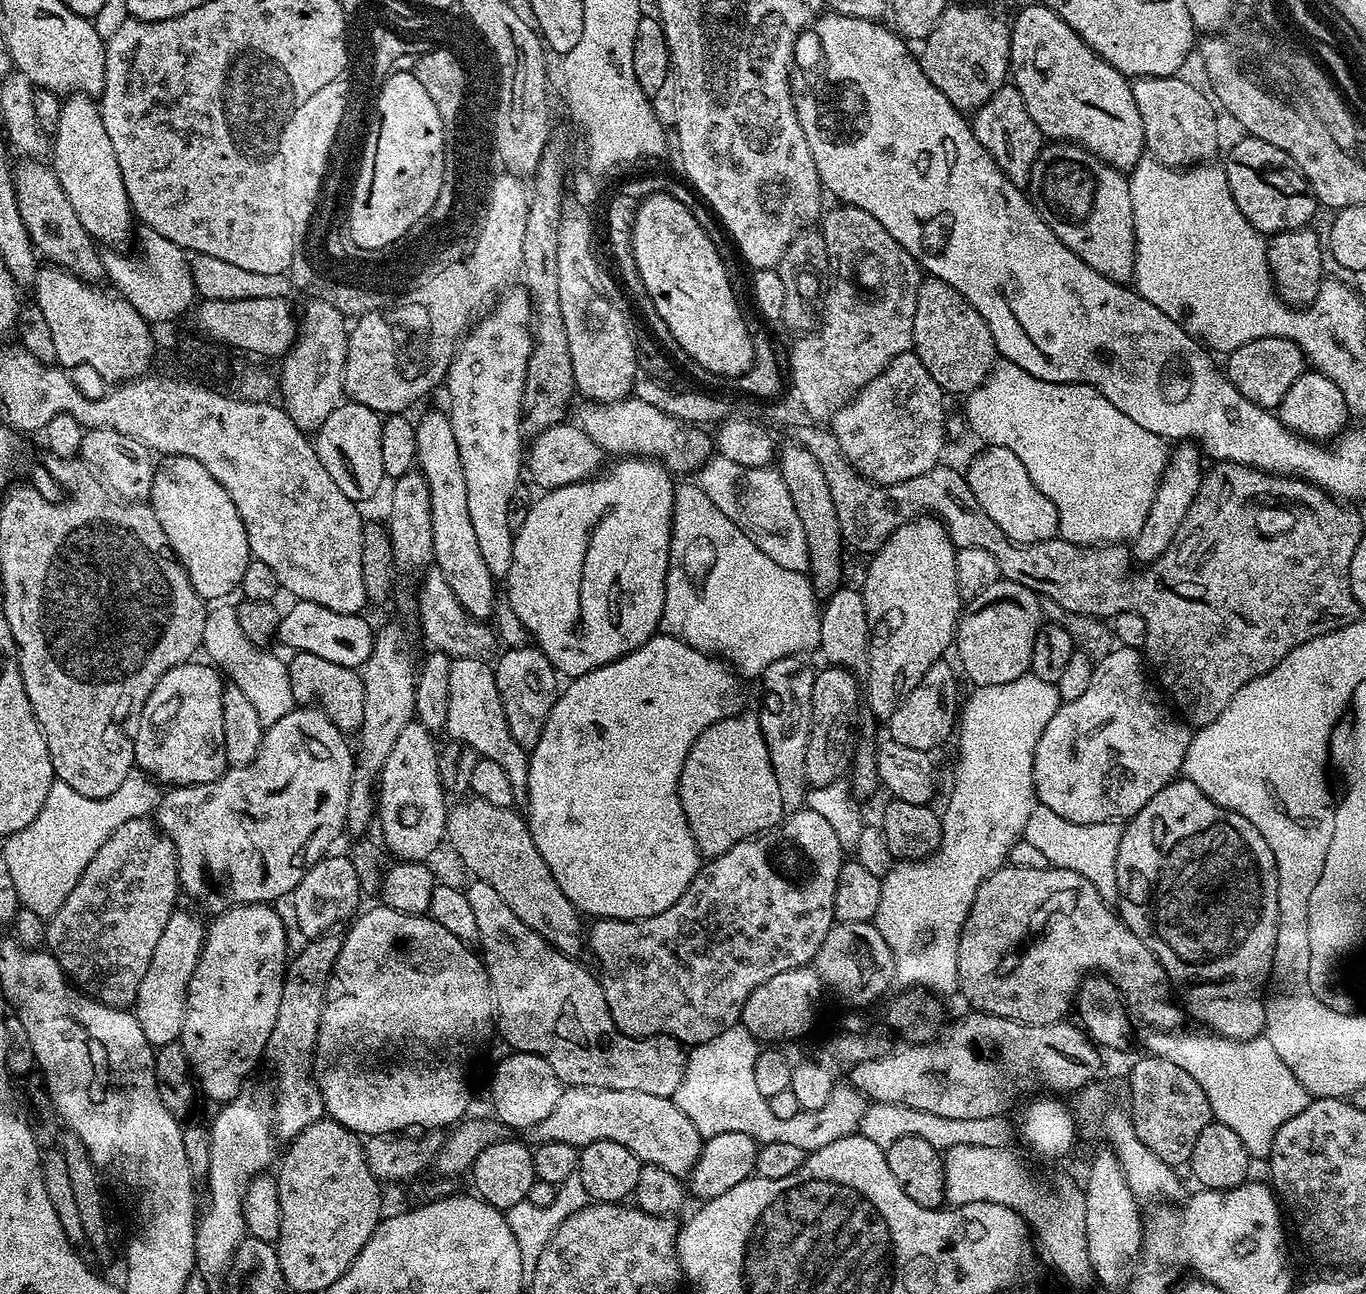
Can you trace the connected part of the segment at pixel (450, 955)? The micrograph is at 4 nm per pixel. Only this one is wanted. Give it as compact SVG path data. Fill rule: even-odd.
M375 907L369 912L361 911L347 925L348 933L343 933L340 942L340 953L336 959L334 973L335 983L340 983L340 993L336 997L333 995L322 1010L314 1065L316 1085L322 1094L325 1113L361 1137L400 1134L405 1130L444 1130L465 1119L464 1111L467 1110L468 1099L472 1096L471 1090L468 1089L468 1067L479 1058L480 1051L483 1050L484 1043L488 1040L488 1035L494 1032L492 983L488 980L488 971L484 969L483 959L473 949L472 953L468 949L471 947L465 941L454 938L454 934L450 934L446 926L438 926L438 922L434 922L431 916L427 914L411 916L402 914L393 908Z

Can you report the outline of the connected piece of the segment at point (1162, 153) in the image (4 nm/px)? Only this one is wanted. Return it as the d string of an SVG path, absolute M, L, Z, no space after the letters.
M1180 74L1141 76L1131 81L1134 103L1138 105L1138 114L1142 114L1144 123L1144 147L1151 159L1161 160L1171 168L1191 168L1211 161L1220 144L1220 128L1216 125L1217 105L1207 91L1199 92L1182 77Z

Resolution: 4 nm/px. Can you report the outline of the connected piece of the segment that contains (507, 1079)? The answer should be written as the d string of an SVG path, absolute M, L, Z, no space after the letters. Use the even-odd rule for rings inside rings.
M515 1050L507 1053L496 1064L492 1072L492 1108L495 1119L499 1120L505 1128L527 1130L533 1128L542 1118L554 1110L562 1091L558 1074L550 1070L550 1062L538 1054L518 1052Z

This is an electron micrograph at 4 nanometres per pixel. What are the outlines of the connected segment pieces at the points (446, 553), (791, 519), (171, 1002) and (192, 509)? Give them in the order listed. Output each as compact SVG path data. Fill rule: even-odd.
M444 410L426 413L421 420L417 419L415 421L415 426L416 441L418 442L416 464L418 465L419 472L424 475L426 482L430 486L430 520L434 530L434 567L442 570L442 578L446 582L446 586L450 586L450 590L454 590L454 598L458 598L458 602L462 602L462 606L475 620L491 621L496 611L496 601L498 599L498 593L496 593L497 581L490 574L490 570L486 570L486 561L478 550L478 537L474 535L474 525L470 522L470 502L466 502L466 474L462 474L462 458L458 458L458 442L454 442L454 426L448 421L448 413Z
M716 454L707 464L698 469L698 487L766 554L766 558L774 558L778 566L786 566L786 570L801 571L802 557L807 553L806 538L800 529L798 510L794 510L794 502L786 490L786 482L782 482L779 471L775 467L751 468L738 466L738 462L730 462L725 456Z
M174 910L170 914L166 930L162 930L162 938L158 938L158 946L154 946L154 958L150 958L150 966L142 977L142 986L138 986L138 998L134 1005L138 1026L142 1026L142 1034L146 1034L153 1049L179 1041L190 978L198 966L204 945L205 921L200 921L192 912L180 911Z
M165 456L156 464L150 503L197 594L205 602L220 602L235 593L250 559L248 539L230 494L218 486L214 474L194 458Z

